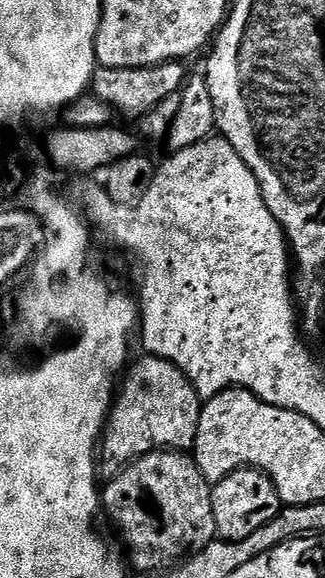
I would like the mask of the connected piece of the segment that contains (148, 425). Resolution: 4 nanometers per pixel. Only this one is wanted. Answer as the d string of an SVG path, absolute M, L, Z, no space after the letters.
M144 354L142 358L126 368L101 436L97 471L107 481L114 479L127 464L153 451L187 453L195 446L201 406L197 389L177 365L156 355Z

